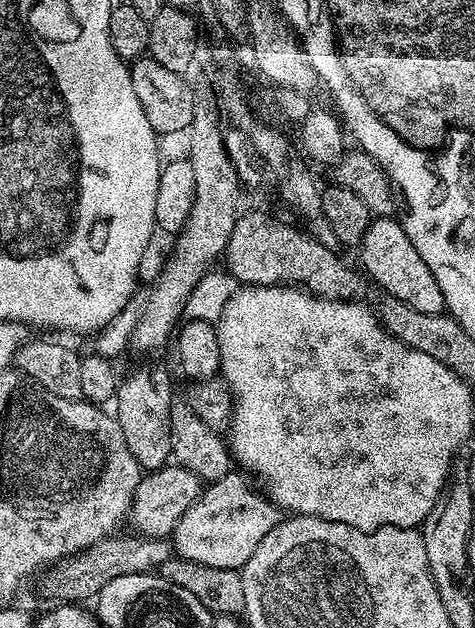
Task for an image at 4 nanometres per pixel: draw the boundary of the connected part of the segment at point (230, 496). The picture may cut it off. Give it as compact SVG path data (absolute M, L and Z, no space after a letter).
M231 471L223 479L212 482L172 531L176 556L207 567L240 570L251 559L255 547L259 547L263 535L279 520L278 506L260 488L253 489L252 483L241 471Z

